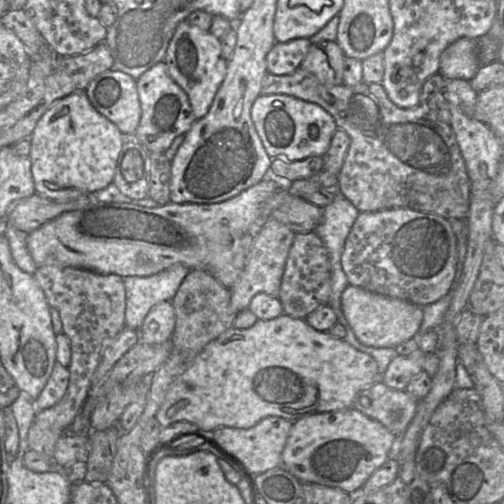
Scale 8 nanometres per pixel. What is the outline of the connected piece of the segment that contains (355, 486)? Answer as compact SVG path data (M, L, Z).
M354 407L310 414L292 423L282 451L282 464L302 483L340 488L350 494L360 491L372 473L389 459L397 437L383 424Z

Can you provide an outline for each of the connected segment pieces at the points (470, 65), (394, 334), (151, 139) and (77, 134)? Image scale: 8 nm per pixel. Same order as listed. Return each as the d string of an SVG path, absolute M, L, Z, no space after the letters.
M462 37L441 53L438 73L446 79L470 81L479 67L477 39Z
M349 284L342 293L343 313L356 338L371 347L396 348L417 335L423 321L421 306L407 300L390 297Z
M159 62L136 80L141 119L133 139L149 153L164 153L174 139L185 135L196 121L185 91L170 77L165 62Z
M75 91L58 100L40 118L30 137L29 159L36 194L66 202L106 188L114 180L118 157L127 138L131 137L122 134L115 124L95 110L85 91Z

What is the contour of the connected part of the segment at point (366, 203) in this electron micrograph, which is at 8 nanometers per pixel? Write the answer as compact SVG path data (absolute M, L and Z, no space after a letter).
M300 67L290 74L268 73L261 87L262 95L285 94L316 103L330 113L339 129L350 137L350 145L338 176L337 191L360 212L391 208L409 208L435 213L446 219L466 221L469 208L470 180L465 162L450 124L439 121L424 103L413 108L401 108L387 96L381 83L360 82L355 86L327 85L314 74Z

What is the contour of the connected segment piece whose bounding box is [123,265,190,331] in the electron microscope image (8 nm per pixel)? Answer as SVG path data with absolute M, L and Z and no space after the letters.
M174 265L147 277L124 277L125 326L138 331L155 305L172 301L189 272L186 266Z

